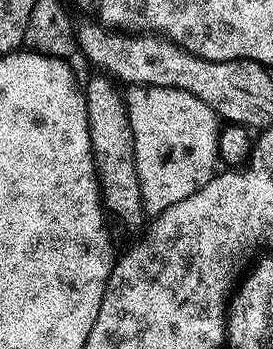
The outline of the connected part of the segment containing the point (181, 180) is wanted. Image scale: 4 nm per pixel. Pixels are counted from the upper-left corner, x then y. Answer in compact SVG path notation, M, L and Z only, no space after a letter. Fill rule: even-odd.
M131 86L126 89L125 99L133 130L135 169L139 172L143 210L148 217L154 218L160 216L169 206L173 206L173 202L181 202L181 198L189 198L189 194L201 190L205 182L216 176L221 164L219 158L221 121L214 109L207 106L201 98L185 90Z

